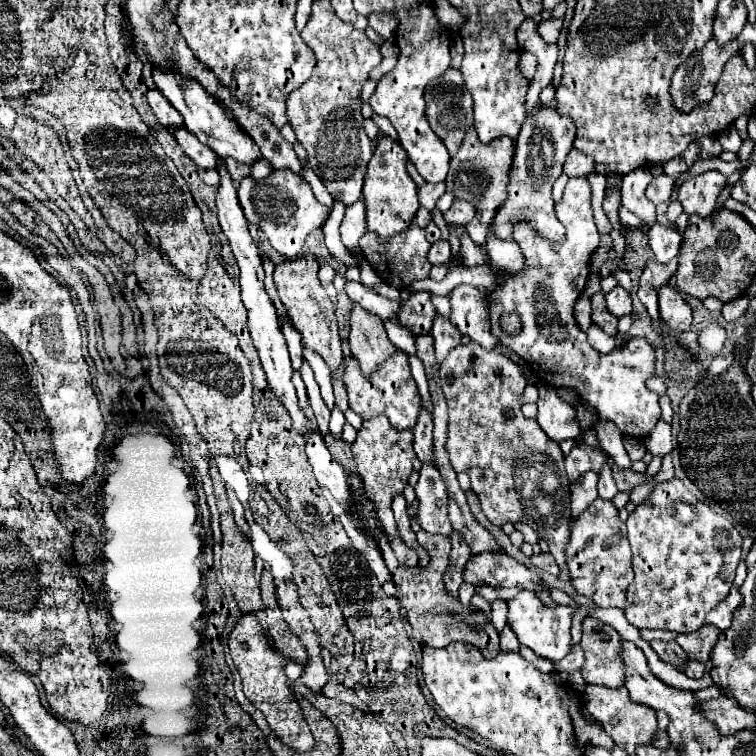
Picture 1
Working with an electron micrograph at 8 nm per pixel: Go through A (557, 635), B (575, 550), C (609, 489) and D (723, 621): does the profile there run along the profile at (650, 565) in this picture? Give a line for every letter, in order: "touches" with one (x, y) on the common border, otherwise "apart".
A: apart
B: touches (631, 564)
C: apart
D: touches (716, 605)

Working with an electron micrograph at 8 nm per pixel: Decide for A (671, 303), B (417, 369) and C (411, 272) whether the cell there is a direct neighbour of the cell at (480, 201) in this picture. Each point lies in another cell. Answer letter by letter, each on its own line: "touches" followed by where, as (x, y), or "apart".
A: apart
B: apart
C: apart

